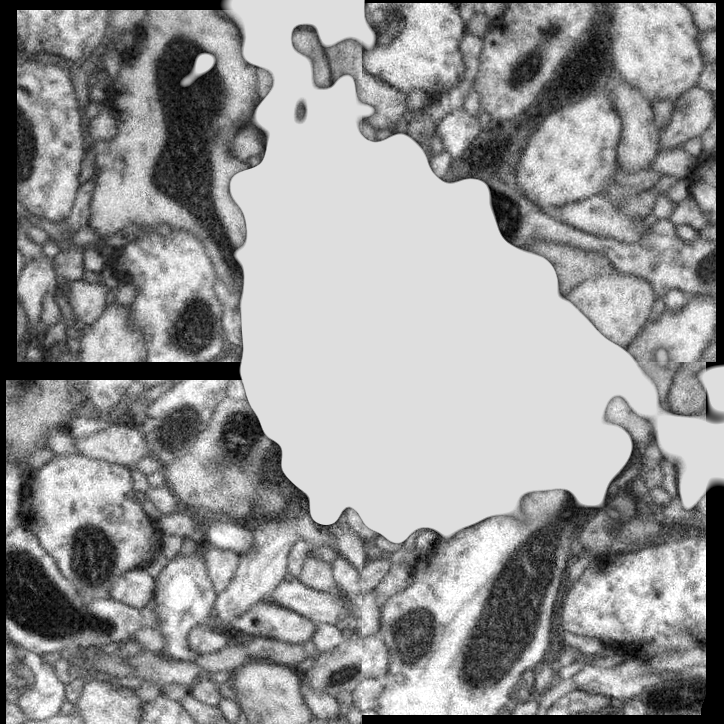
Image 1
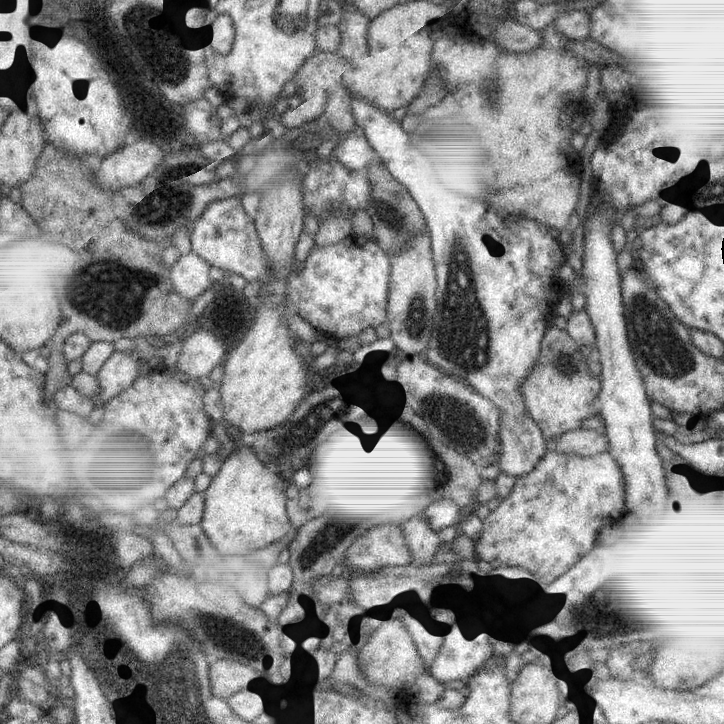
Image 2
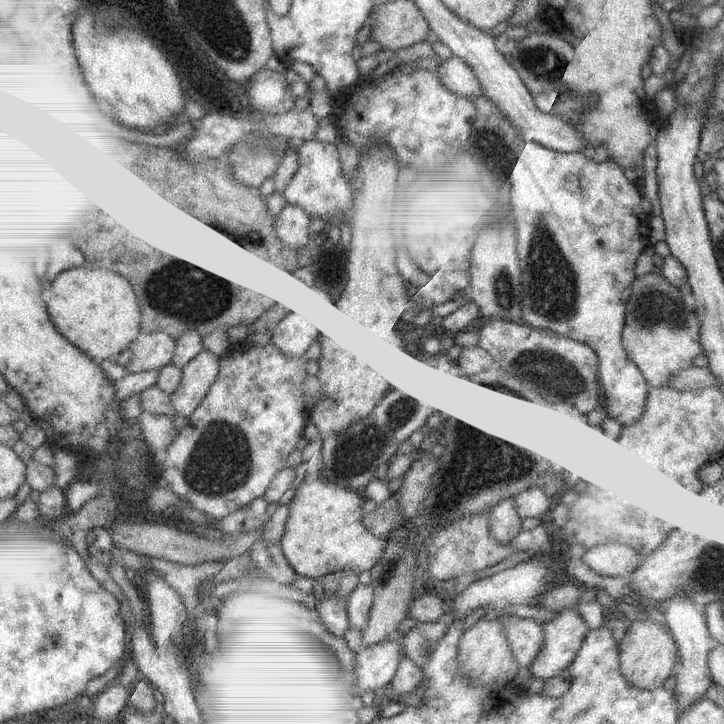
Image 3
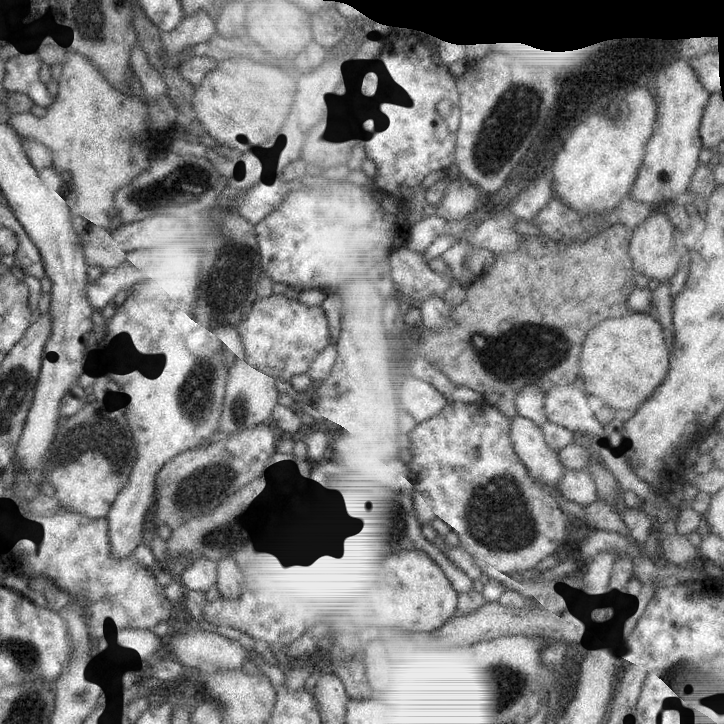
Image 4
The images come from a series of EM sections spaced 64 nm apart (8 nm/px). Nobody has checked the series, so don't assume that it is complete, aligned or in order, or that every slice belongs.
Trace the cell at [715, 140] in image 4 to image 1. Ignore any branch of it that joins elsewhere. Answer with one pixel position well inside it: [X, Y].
[694, 114]

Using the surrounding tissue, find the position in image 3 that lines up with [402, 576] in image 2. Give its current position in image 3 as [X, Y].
[486, 578]

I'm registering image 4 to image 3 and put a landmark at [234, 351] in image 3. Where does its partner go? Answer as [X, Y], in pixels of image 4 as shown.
[485, 414]

